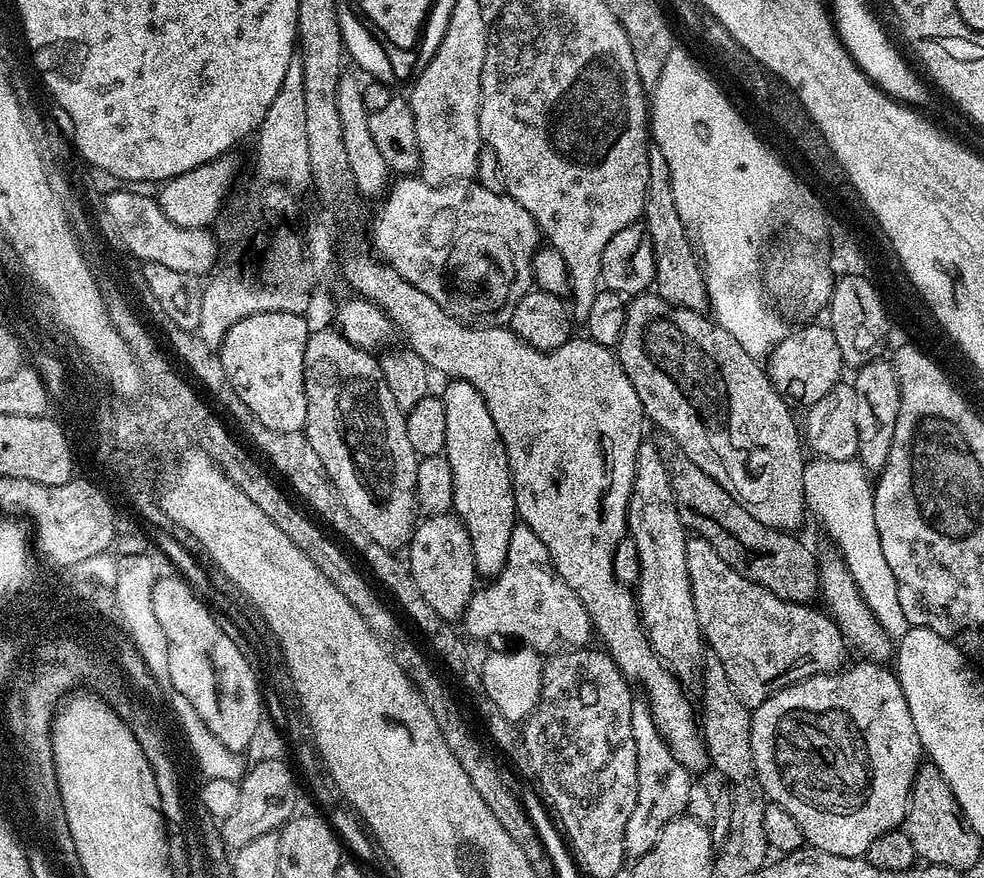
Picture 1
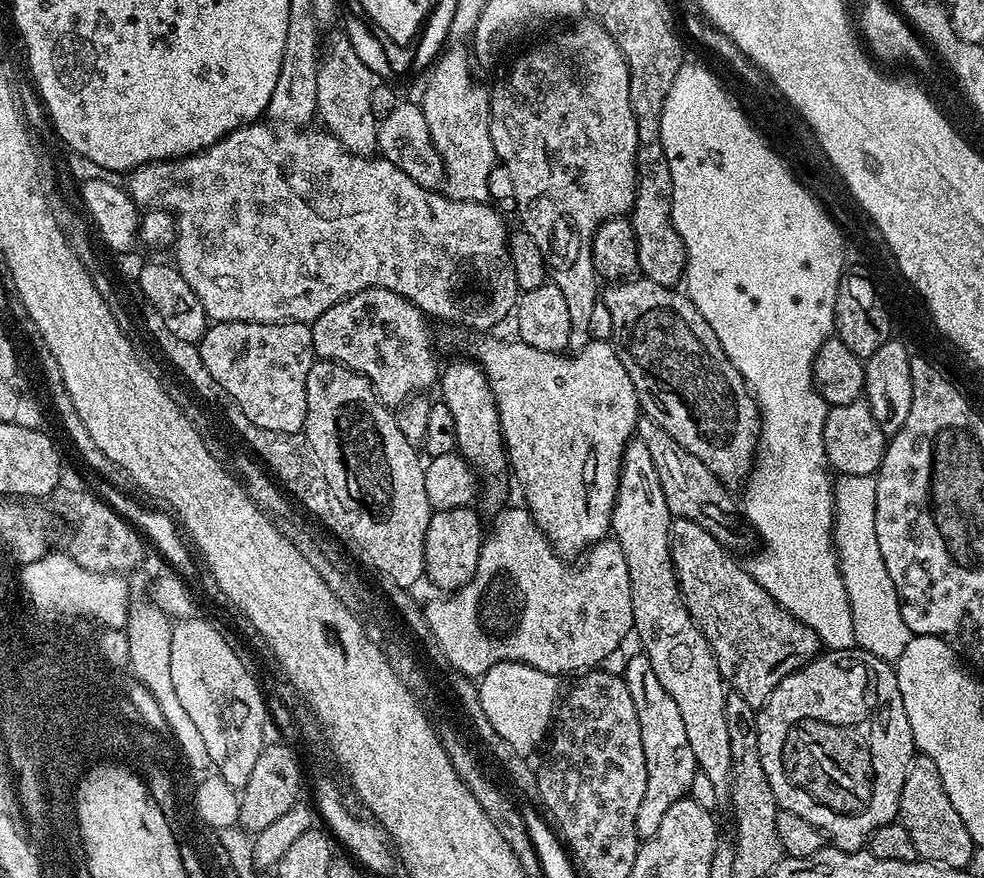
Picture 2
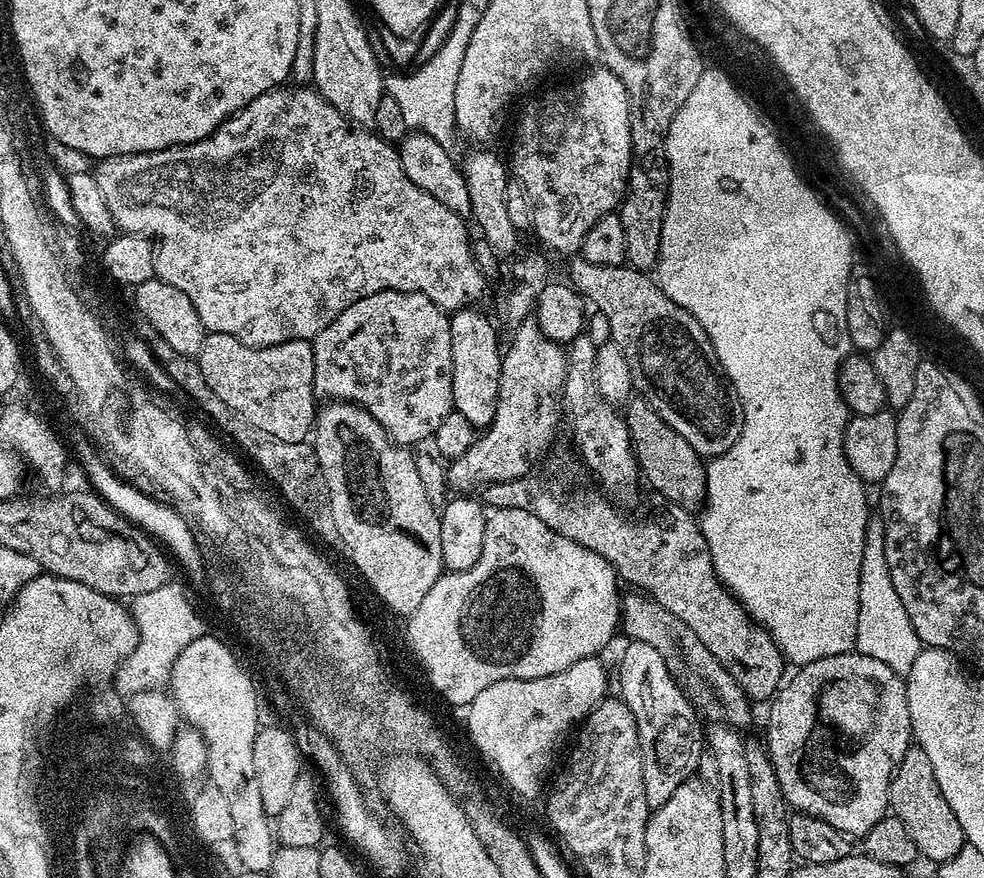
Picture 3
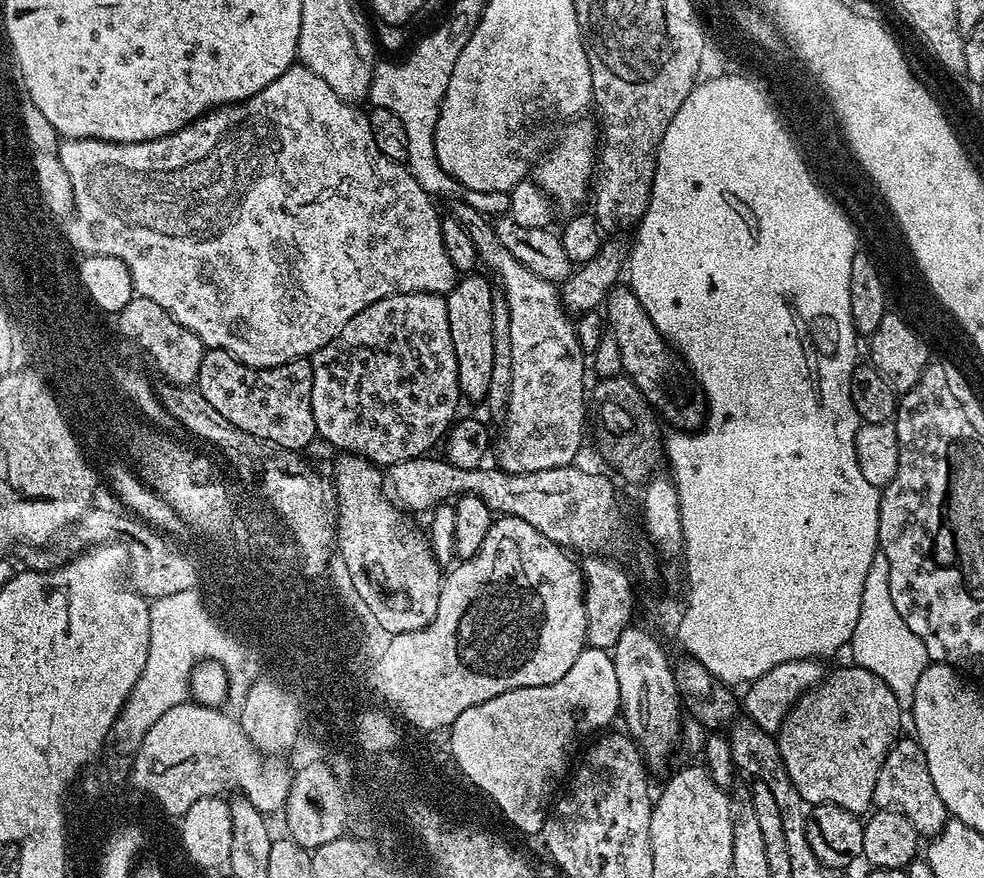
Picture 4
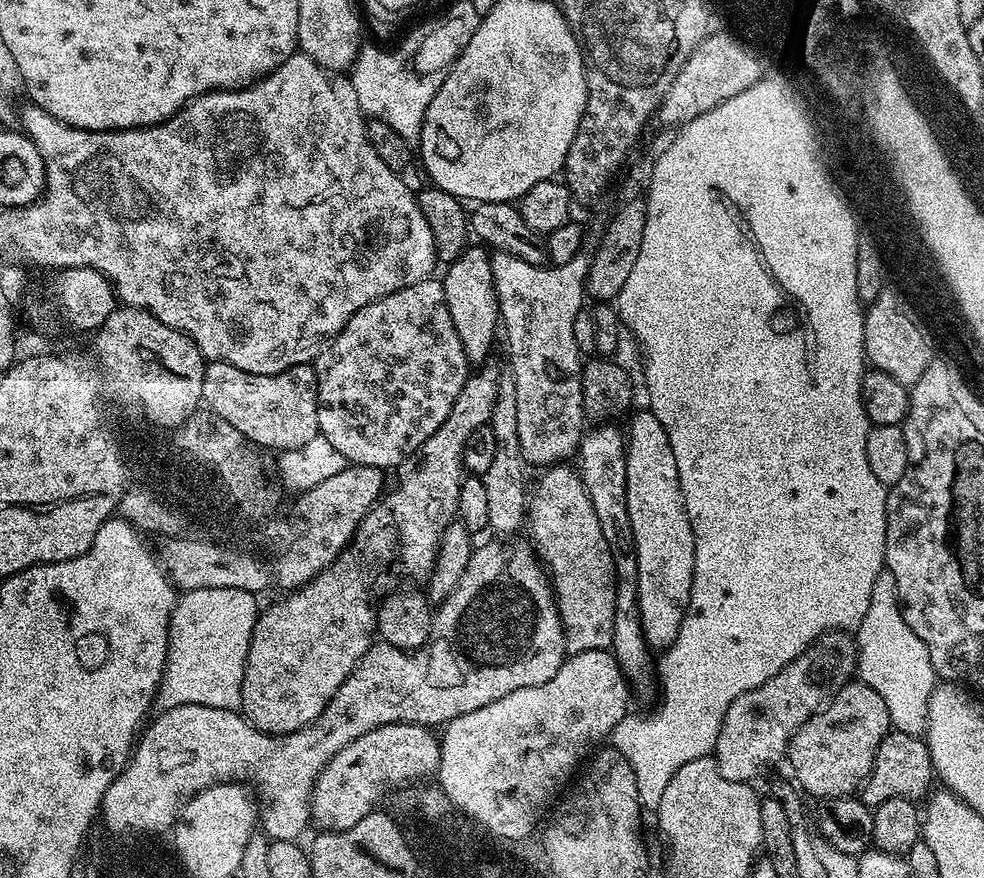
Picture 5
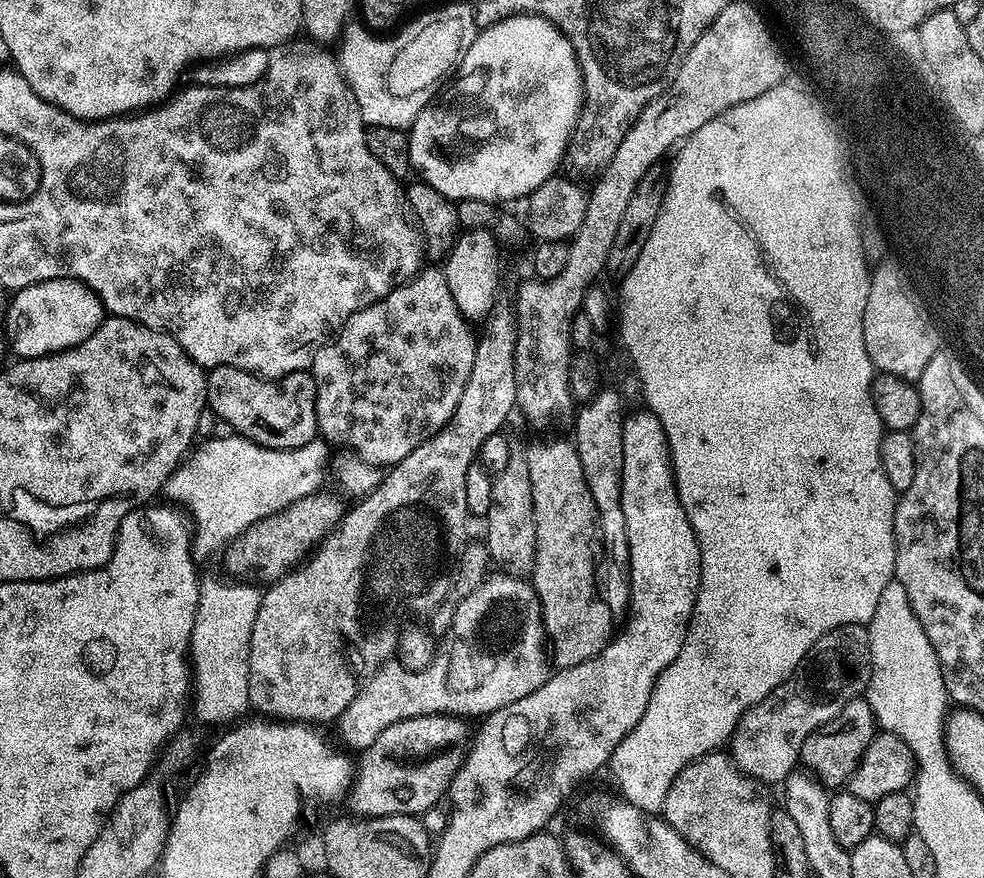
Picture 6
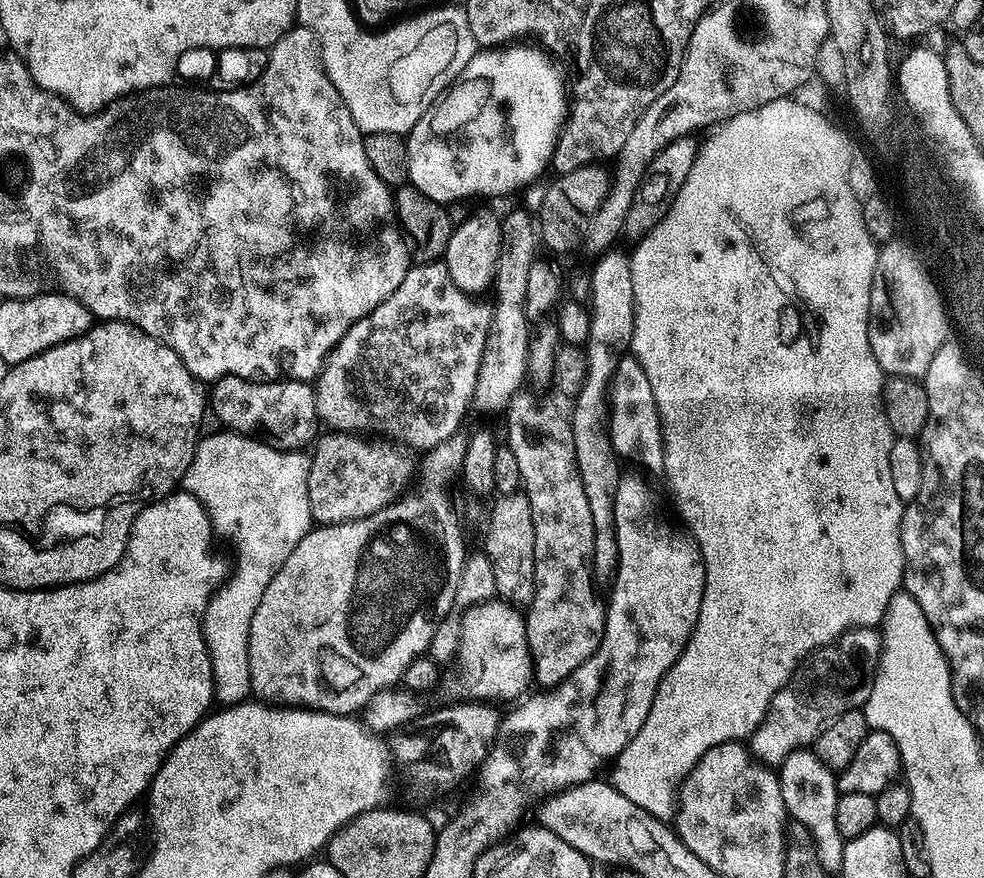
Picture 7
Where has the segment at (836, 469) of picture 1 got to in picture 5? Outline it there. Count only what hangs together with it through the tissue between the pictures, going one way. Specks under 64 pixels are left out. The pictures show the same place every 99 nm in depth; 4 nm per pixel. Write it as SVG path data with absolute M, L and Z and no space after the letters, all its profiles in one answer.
M886 570L878 574L874 590L870 590L870 606L866 610L866 618L862 618L862 622L855 629L854 639L858 649L859 679L874 690L878 690L882 702L886 702L886 710L892 719L892 728L911 736L920 736L928 727L928 703L933 690L936 689L938 677L932 669L930 654L922 638L918 638L918 634L914 634L914 630L910 630L906 622L904 609L901 608L898 598L898 586L894 586L894 574Z

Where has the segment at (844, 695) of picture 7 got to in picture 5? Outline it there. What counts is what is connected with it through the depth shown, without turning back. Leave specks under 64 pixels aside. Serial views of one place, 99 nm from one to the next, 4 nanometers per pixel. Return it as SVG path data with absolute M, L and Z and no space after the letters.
M833 630L824 633L808 651L774 674L774 678L734 698L722 718L714 749L714 759L722 778L739 784L752 782L767 764L783 761L793 734L857 672L858 649L855 639L847 631Z

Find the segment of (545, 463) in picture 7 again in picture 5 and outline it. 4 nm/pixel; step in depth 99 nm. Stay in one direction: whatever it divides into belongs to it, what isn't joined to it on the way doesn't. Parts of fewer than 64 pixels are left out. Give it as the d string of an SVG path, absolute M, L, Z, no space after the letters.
M561 462L545 467L544 472L540 476L540 481L536 484L536 493L531 493L530 503L526 508L526 524L532 527L531 543L534 545L535 551L538 553L539 559L542 561L543 567L546 569L547 575L550 577L552 591L556 598L556 608L560 612L560 621L564 623L564 646L569 653L589 652L590 650L598 650L599 652L611 649L612 635L614 634L614 610L616 609L616 567L612 561L612 551L606 542L606 538L602 534L602 526L598 522L598 514L594 514L594 502L590 502L590 494L584 485L584 478L580 475L575 467L571 468L571 463Z

